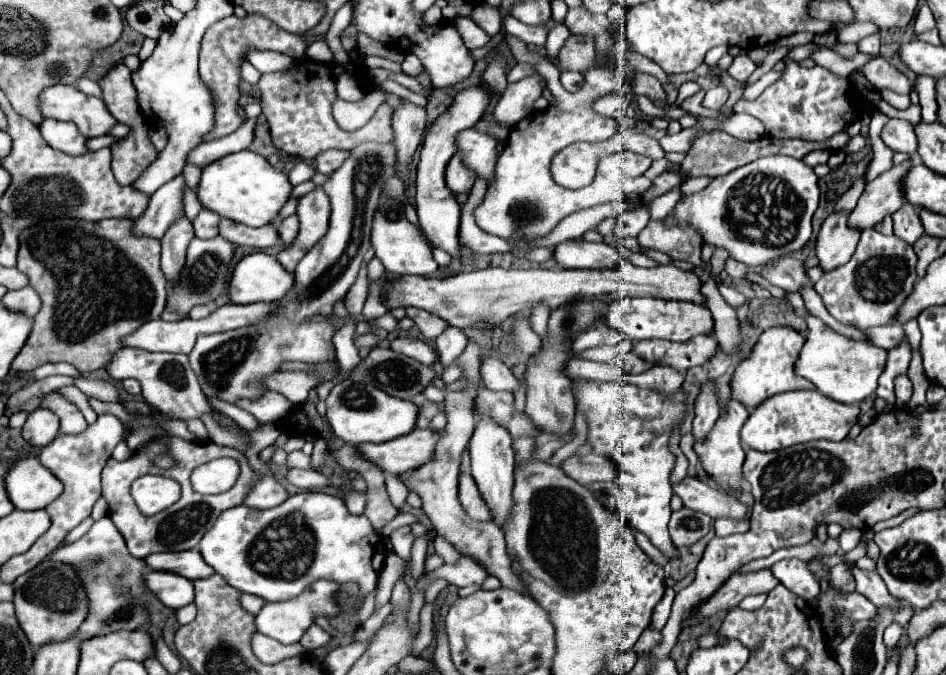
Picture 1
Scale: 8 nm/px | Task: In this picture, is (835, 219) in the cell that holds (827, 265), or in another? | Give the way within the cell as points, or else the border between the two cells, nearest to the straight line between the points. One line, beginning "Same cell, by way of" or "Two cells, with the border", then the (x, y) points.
Same cell, by way of (824, 236)

